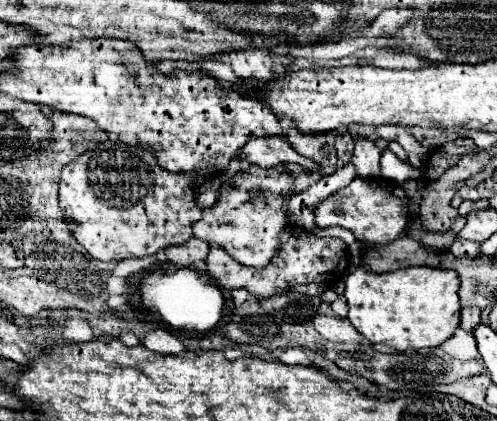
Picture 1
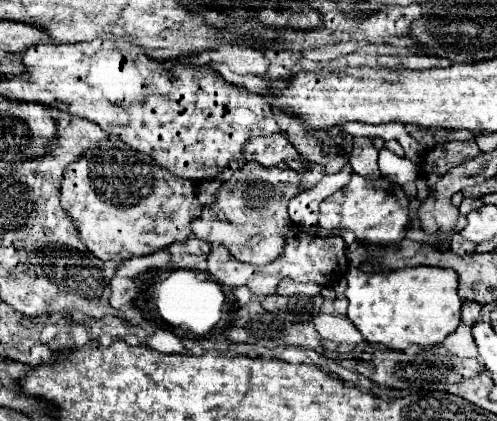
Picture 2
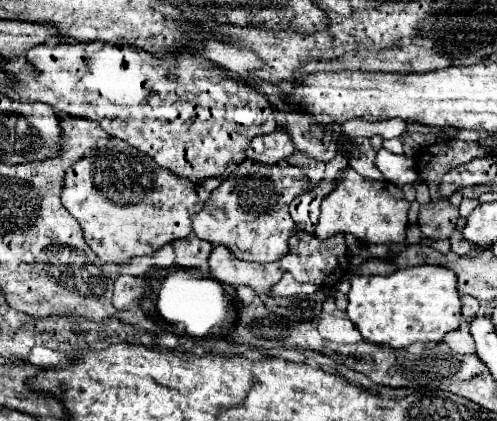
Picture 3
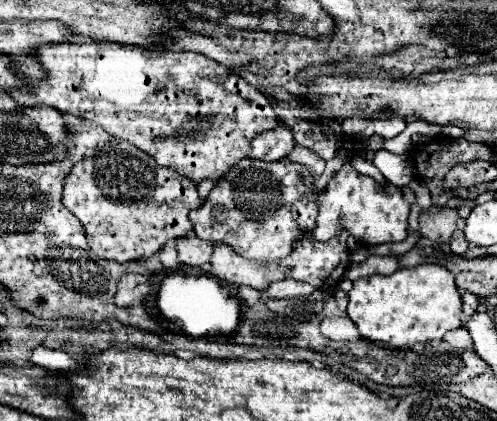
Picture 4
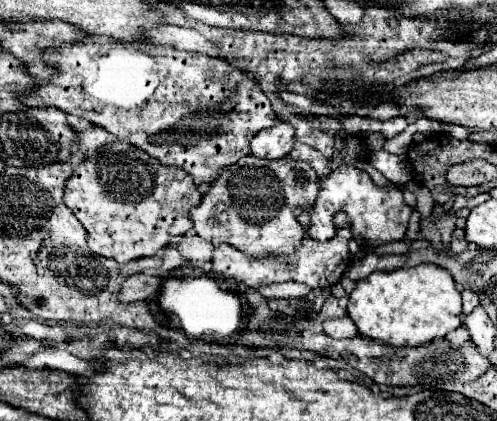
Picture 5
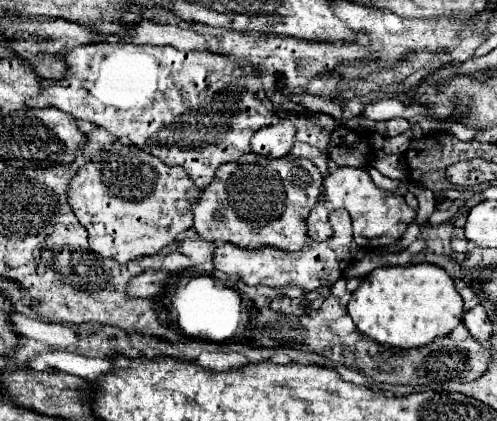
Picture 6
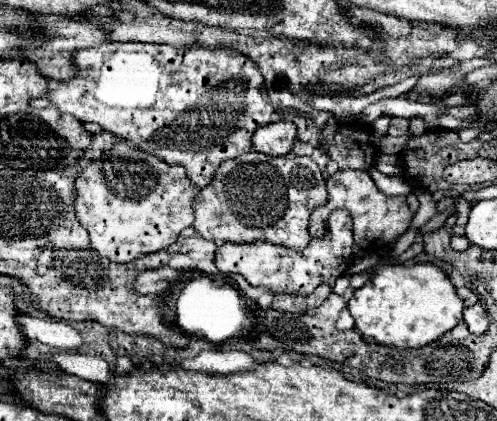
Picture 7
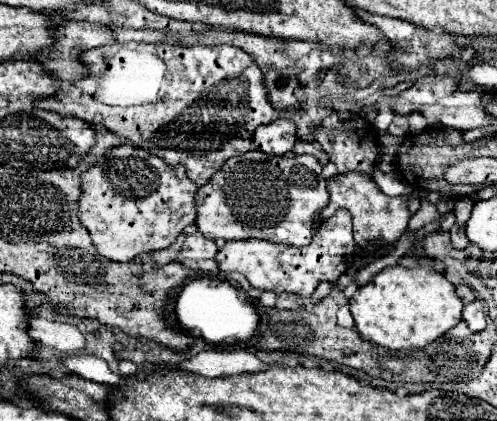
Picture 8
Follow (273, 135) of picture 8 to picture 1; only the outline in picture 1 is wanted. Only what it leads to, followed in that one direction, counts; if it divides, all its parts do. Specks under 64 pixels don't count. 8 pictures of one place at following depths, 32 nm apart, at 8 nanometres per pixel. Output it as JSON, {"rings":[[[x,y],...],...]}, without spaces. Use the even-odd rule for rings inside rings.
{"rings":[[[264,136],[264,138],[252,138],[242,148],[242,160],[250,164],[260,164],[262,168],[274,168],[278,164],[308,162],[304,156],[300,156],[284,136]]]}

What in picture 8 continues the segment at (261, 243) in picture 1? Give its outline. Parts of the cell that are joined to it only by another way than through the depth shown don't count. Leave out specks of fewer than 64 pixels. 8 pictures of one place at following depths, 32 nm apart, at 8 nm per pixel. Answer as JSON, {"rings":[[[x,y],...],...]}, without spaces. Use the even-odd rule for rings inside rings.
{"rings":[[[258,150],[230,158],[212,180],[196,192],[198,230],[212,240],[260,238],[276,244],[306,246],[316,214],[328,206],[322,166],[312,154],[268,156]]]}

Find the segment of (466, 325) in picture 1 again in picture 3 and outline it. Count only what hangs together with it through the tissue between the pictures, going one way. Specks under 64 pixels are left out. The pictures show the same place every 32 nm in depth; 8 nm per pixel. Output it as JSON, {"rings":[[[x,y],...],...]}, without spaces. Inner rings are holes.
{"rings":[[[466,294],[462,296],[462,314],[466,322],[470,322],[478,314],[478,308],[480,308],[480,302],[474,296],[466,296]]]}

